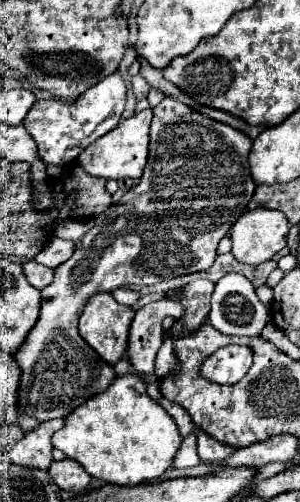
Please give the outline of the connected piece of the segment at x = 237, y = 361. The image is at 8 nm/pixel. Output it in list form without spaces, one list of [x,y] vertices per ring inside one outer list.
[[[218,349],[210,357],[206,357],[200,365],[202,377],[218,383],[218,385],[234,385],[238,383],[250,369],[252,353],[250,349]]]

